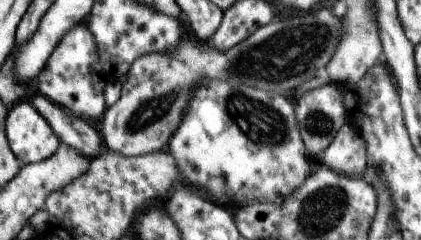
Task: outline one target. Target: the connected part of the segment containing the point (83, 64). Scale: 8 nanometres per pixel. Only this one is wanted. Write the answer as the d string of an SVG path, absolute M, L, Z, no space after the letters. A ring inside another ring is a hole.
M85 23L76 24L63 34L36 77L40 94L76 117L93 120L106 109L103 92L108 79L100 66L94 38Z

